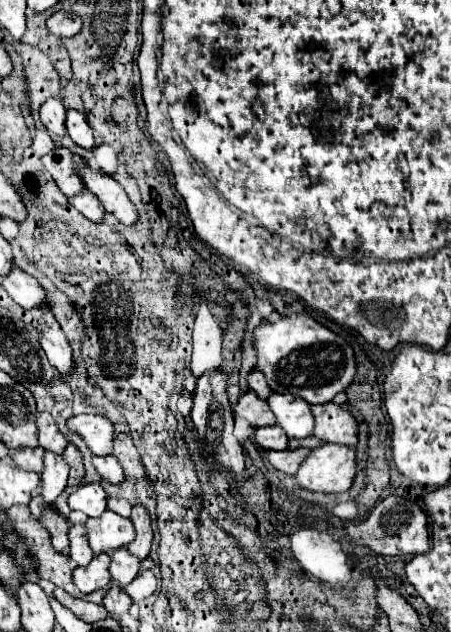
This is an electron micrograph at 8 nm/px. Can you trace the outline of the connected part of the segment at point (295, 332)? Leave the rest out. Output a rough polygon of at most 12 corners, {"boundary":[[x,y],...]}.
{"boundary":[[307,314],[255,328],[271,390],[331,402],[355,376],[341,336]]}

